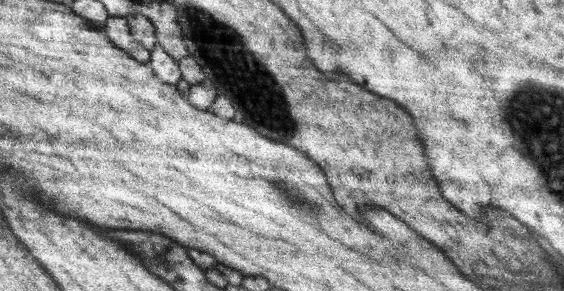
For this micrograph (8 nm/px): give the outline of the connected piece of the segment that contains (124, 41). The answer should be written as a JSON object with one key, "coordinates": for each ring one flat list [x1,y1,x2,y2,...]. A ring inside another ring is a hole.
{"coordinates":[[112,16,108,17,108,20,104,22,104,30,107,37,114,43,114,45,125,50,126,53,132,55,134,59,148,63,151,57,151,51,145,46,142,46,134,37,130,34,130,25,124,17]]}

